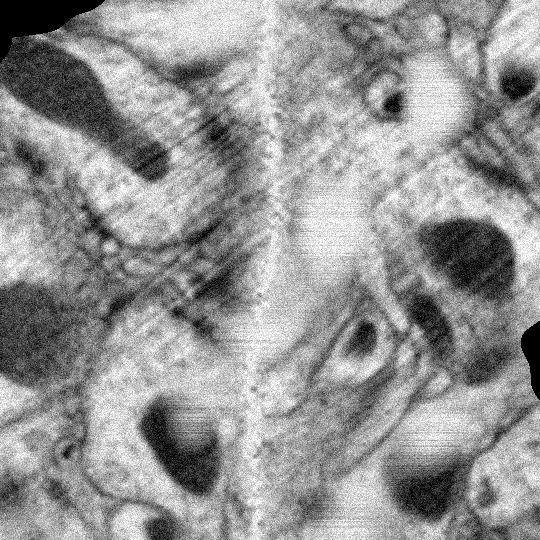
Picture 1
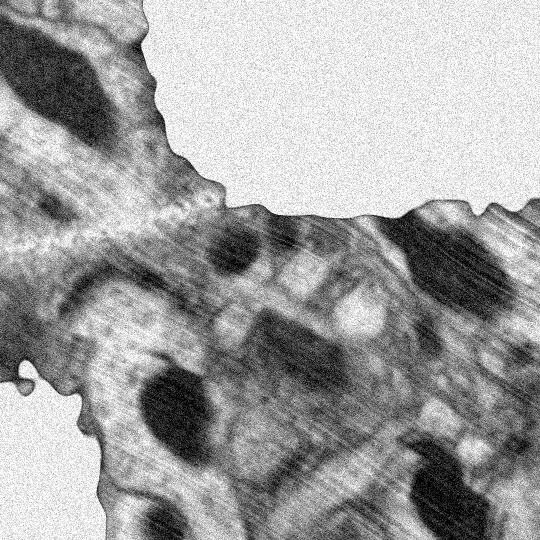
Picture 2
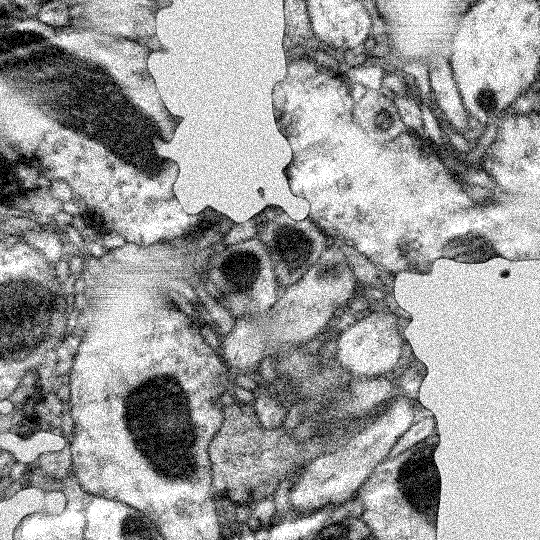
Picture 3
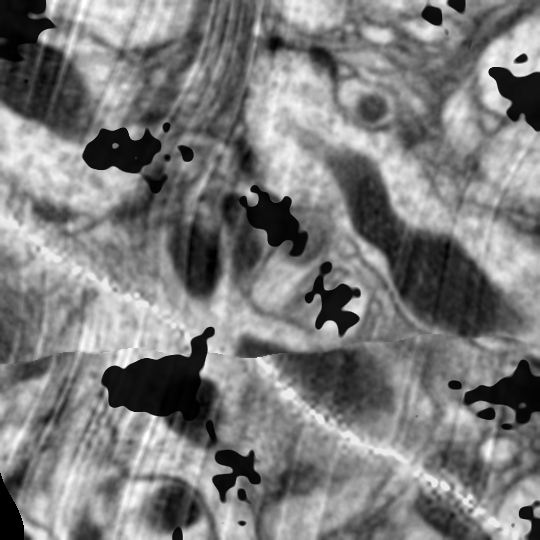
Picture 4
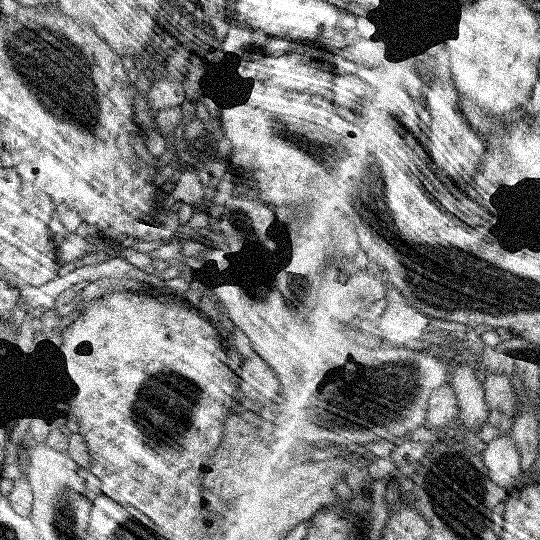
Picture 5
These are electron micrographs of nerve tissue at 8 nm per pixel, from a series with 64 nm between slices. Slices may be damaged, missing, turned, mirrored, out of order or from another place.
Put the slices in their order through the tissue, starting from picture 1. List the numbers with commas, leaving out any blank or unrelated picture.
1, 3, 2, 4, 5

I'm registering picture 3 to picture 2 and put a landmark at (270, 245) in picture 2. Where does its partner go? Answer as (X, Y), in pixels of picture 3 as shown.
(269, 269)

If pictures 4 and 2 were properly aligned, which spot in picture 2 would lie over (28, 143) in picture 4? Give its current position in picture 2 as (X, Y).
(46, 141)

